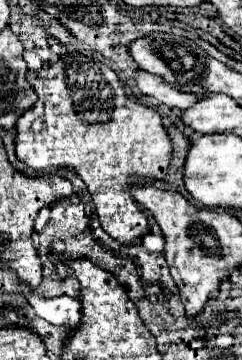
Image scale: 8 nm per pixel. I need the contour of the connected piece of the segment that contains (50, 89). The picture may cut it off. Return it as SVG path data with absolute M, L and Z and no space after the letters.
M88 55L76 57L76 61L50 65L38 73L28 71L28 83L34 87L38 101L16 121L16 157L34 171L46 171L54 167L70 167L86 183L102 229L122 245L132 245L148 233L148 219L136 207L136 201L130 195L132 179L136 177L156 177L164 179L172 143L162 125L160 115L150 109L130 101L124 93L124 85L118 81L116 73L102 61L96 61Z

